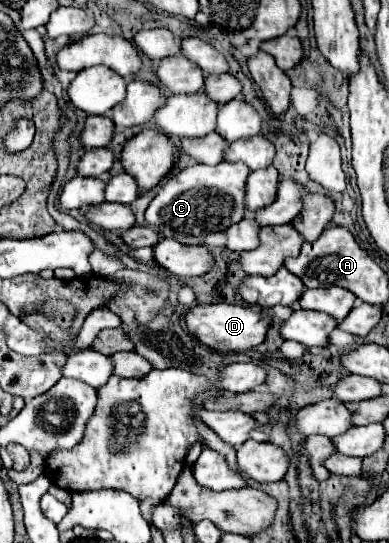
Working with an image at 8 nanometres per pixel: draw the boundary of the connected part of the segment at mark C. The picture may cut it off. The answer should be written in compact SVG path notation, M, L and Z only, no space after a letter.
M221 162L217 166L207 166L207 164L187 166L179 174L173 174L165 180L159 194L149 204L145 218L151 226L155 226L161 232L163 238L173 238L183 244L203 244L207 234L221 232L221 222L223 222L223 230L227 230L229 250L235 252L255 250L259 246L261 228L255 226L253 218L243 218L247 176L249 176L249 168L243 162L239 164Z

